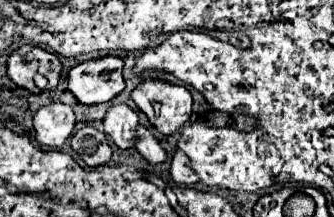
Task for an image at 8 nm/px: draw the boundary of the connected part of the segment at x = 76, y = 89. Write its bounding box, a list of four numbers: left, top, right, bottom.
[68,57,124,105]

